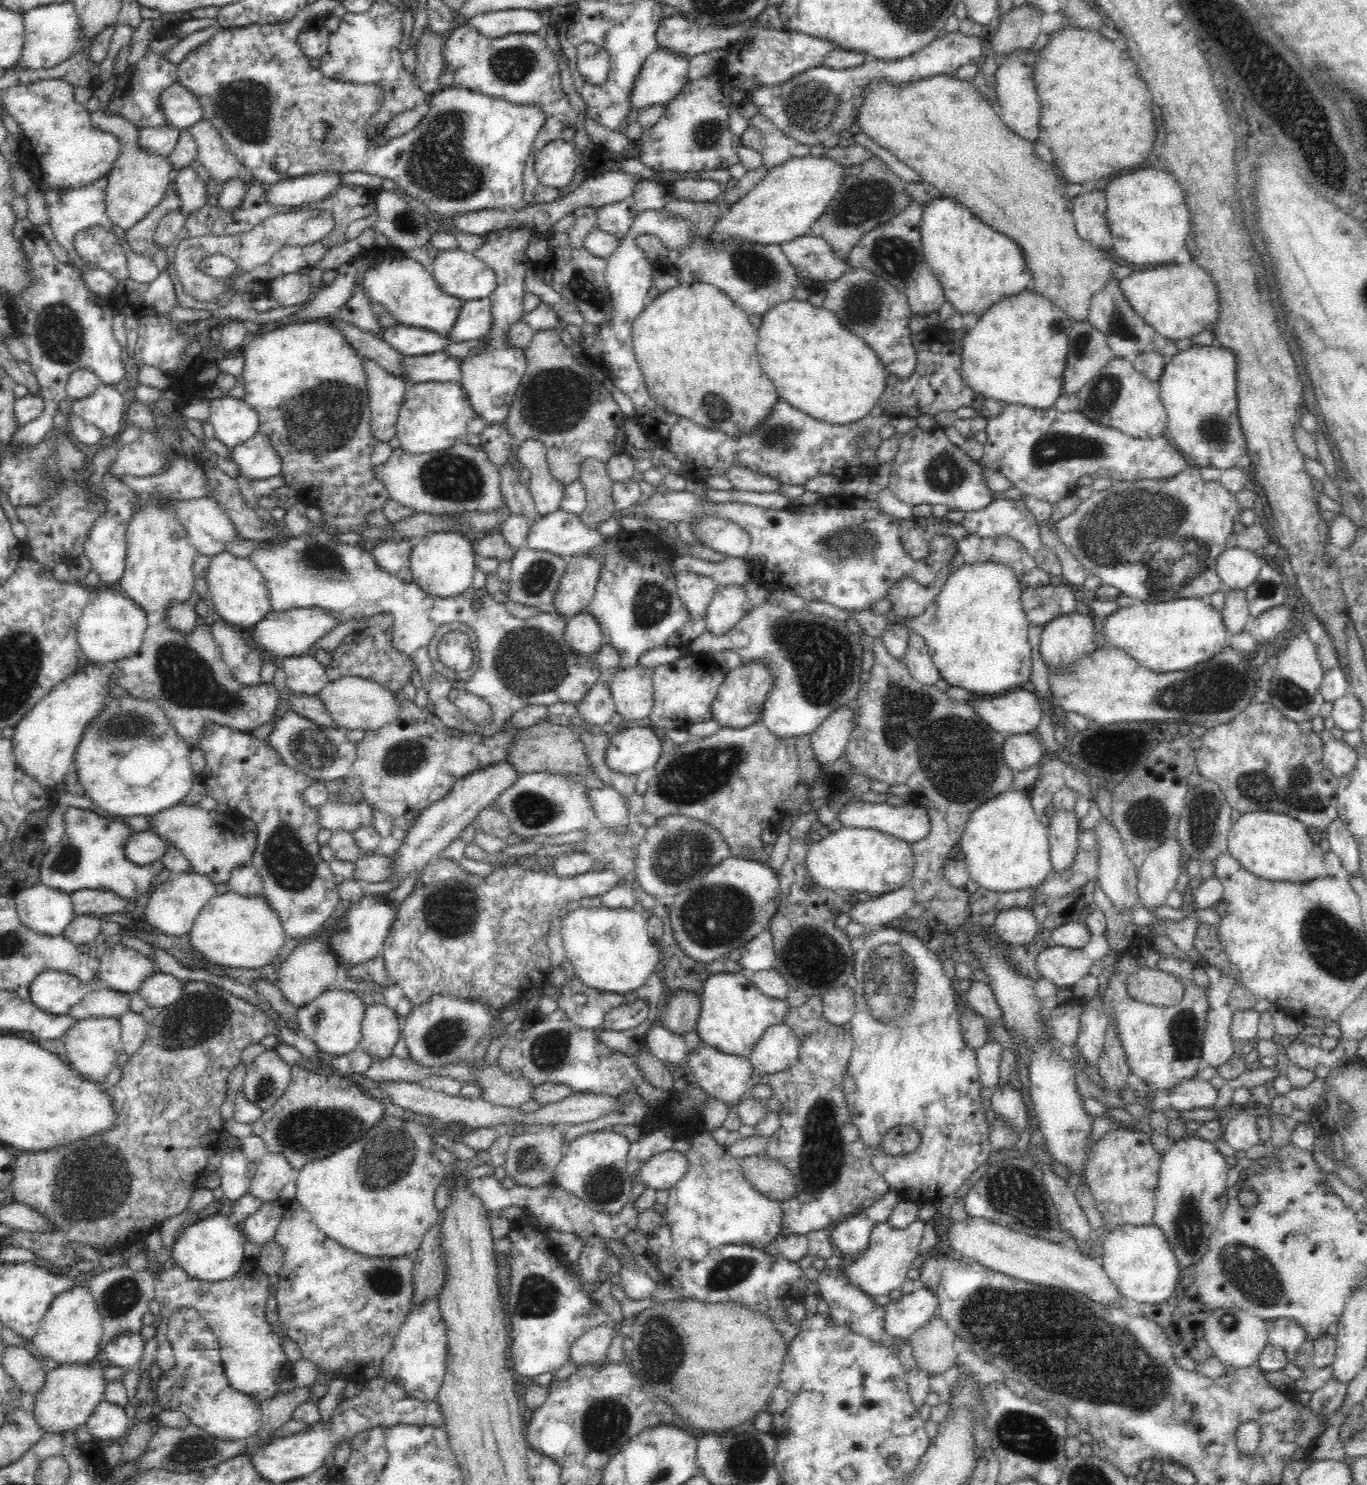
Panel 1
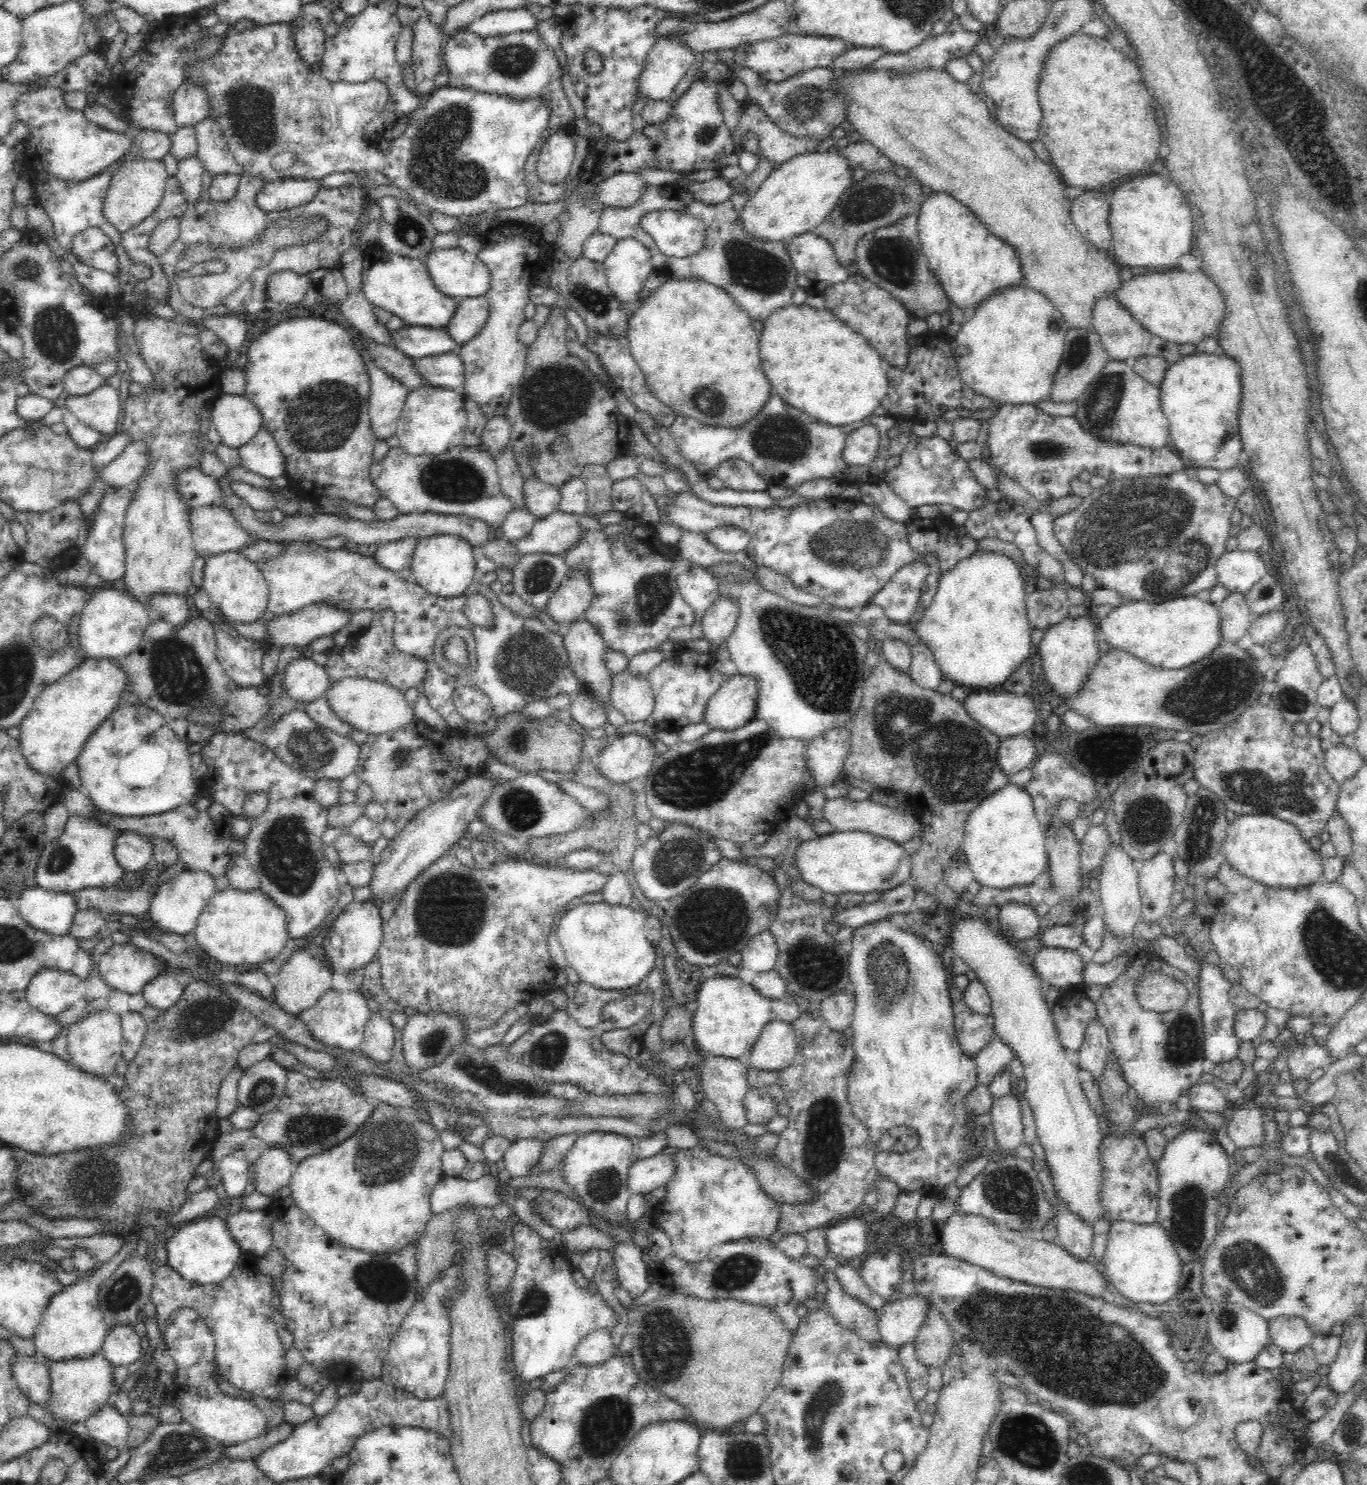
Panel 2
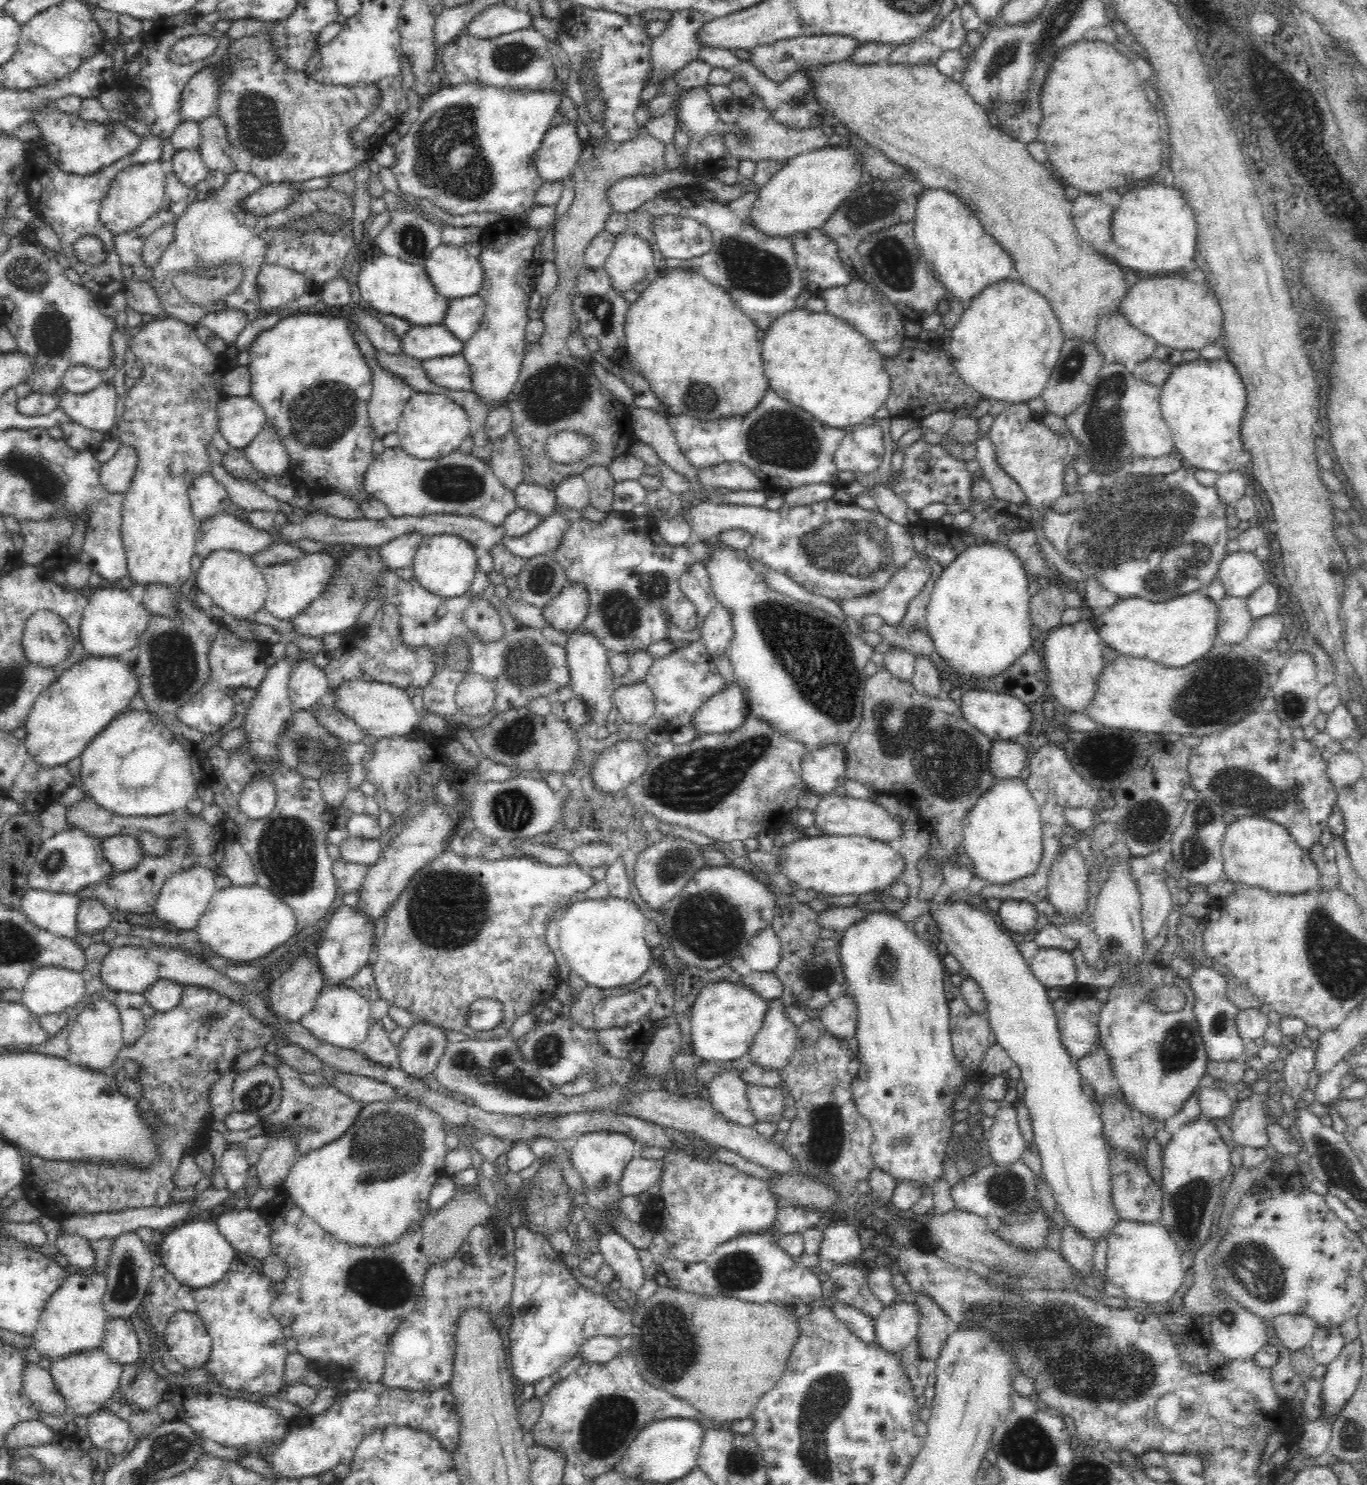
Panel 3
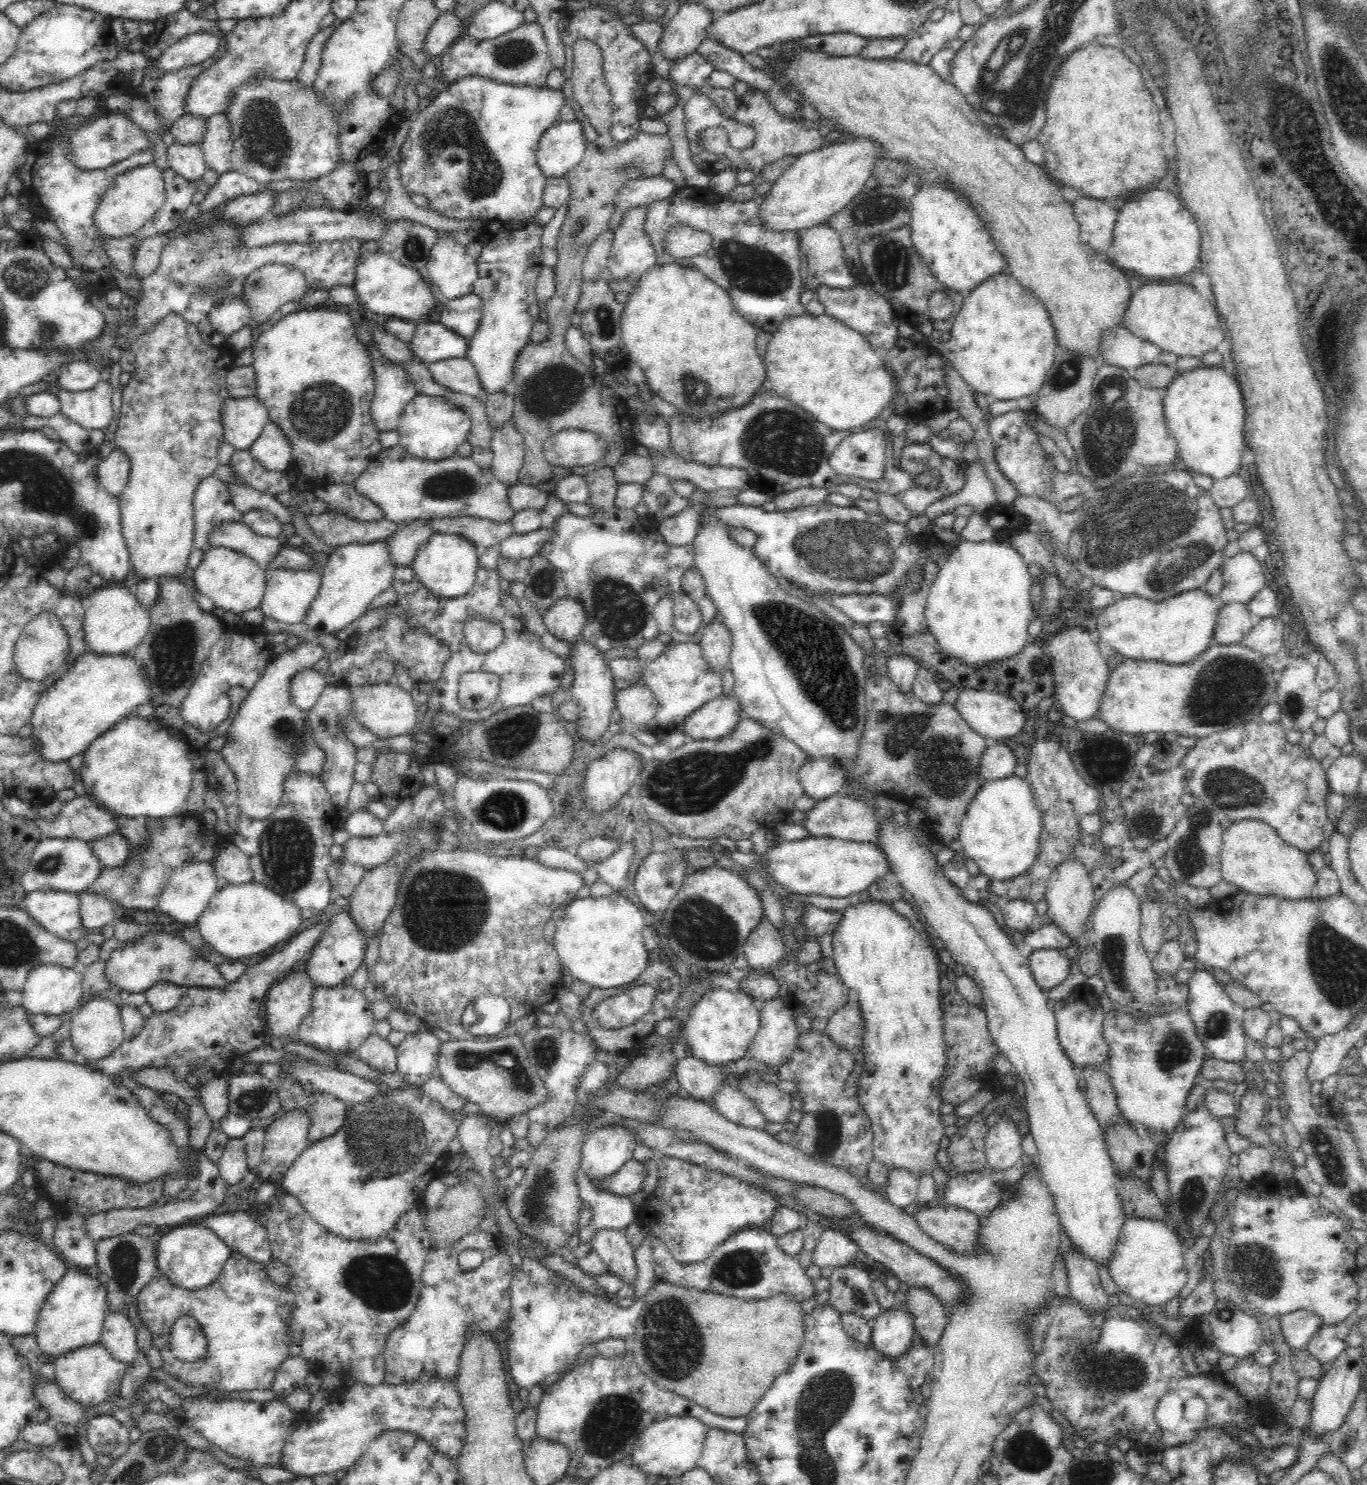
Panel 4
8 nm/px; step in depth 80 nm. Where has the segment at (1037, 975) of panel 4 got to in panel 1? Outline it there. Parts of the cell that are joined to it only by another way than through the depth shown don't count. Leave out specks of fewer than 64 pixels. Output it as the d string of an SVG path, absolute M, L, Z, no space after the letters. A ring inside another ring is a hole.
M1056 945L1042 948L1037 954L1036 961L1038 962L1040 976L1044 976L1048 982L1056 984L1059 988L1071 988L1080 978L1084 978L1086 974L1091 973L1094 965L1094 960L1086 957L1081 949Z

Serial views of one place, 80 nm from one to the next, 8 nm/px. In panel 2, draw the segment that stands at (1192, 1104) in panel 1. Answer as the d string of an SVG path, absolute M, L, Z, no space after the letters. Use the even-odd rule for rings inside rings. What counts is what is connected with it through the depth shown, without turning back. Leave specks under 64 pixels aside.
M1200 1082L1192 1086L1185 1094L1188 1096L1188 1104L1198 1111L1216 1112L1227 1115L1232 1104L1226 1099L1224 1090L1215 1088L1213 1084Z

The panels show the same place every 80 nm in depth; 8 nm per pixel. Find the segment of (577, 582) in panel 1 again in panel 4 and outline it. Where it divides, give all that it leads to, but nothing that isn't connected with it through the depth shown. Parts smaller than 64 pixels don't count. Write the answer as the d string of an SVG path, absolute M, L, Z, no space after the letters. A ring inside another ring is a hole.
M562 599L541 612L546 630L564 644L572 645L581 638L585 625L584 608L577 600Z

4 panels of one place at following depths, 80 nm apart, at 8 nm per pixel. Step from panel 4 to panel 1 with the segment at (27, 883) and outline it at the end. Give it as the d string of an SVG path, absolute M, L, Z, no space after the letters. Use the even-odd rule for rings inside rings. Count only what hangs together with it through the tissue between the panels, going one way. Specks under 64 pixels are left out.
M78 808L65 809L64 817L64 836L52 848L44 850L39 869L40 884L65 893L82 889L112 890L126 900L137 900L165 869L160 860L146 866L129 864L124 857L125 843L133 832L128 824L109 821Z

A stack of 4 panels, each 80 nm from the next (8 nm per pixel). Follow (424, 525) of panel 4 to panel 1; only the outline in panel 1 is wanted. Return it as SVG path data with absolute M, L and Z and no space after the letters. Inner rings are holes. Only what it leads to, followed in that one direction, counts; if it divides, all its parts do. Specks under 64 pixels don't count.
M408 538L381 540L373 549L375 561L391 574L404 567L409 568L409 556L414 542L415 540Z

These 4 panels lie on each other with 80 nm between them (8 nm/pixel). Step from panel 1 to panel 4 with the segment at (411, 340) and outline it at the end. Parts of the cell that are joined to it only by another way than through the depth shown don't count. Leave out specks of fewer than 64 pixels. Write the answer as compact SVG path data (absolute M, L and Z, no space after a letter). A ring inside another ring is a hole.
M438 323L416 326L416 336L409 344L414 357L426 365L440 360L464 358L468 354L469 339L456 335L450 328Z

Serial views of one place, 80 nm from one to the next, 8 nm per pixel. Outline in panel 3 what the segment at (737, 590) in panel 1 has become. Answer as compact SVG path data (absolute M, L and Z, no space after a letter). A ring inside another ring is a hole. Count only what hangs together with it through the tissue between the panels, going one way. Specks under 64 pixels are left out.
M718 604L701 622L701 642L712 658L727 654L733 637L732 613Z

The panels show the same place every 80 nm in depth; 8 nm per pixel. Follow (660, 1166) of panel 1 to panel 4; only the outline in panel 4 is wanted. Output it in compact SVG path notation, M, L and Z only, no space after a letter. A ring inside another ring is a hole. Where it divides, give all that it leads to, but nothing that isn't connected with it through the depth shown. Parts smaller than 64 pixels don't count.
M632 1158L627 1160L614 1174L606 1178L594 1178L594 1180L589 1178L589 1180L600 1191L628 1196L641 1189L644 1178L646 1178L646 1164L644 1161L638 1162Z

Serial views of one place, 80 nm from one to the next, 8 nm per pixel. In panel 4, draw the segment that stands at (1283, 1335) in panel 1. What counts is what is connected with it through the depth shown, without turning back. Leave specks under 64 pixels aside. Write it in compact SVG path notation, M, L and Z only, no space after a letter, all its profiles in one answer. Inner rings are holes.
M1303 1309L1286 1314L1279 1320L1285 1342L1291 1349L1306 1347L1314 1333L1324 1326L1320 1316Z

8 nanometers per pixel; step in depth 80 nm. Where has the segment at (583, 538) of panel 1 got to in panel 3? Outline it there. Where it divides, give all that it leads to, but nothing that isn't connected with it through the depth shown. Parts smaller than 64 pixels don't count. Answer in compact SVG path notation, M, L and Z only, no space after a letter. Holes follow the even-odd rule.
M553 512L548 518L541 520L536 528L520 536L503 538L502 545L512 555L529 559L538 555L547 554L560 544L564 530L568 528L568 519Z

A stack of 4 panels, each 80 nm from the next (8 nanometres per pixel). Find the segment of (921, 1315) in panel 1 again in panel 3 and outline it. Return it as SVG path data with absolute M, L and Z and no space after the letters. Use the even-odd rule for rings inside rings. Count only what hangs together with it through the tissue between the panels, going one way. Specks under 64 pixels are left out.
M914 1304L886 1306L875 1320L875 1342L885 1352L899 1353L917 1339L920 1314Z

